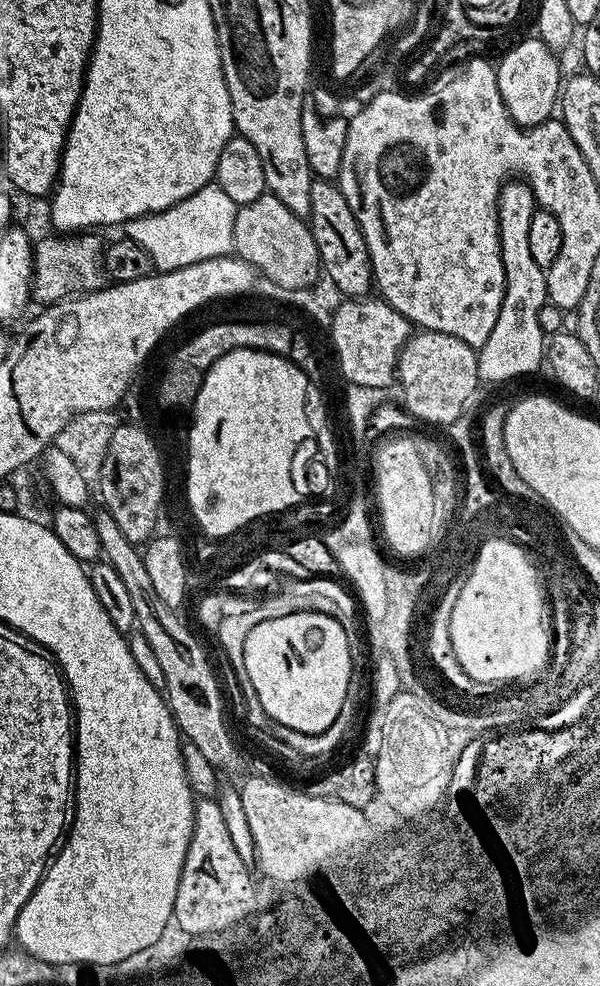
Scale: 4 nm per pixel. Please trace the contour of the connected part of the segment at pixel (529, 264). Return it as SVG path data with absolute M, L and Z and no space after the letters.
M512 178L500 190L498 206L498 238L501 242L502 266L505 268L505 290L498 311L498 320L490 338L478 350L476 361L481 381L504 384L519 376L536 372L546 360L546 333L538 322L542 306L549 303L549 283L546 270L534 262L530 251L530 222L538 207L536 196L523 179Z

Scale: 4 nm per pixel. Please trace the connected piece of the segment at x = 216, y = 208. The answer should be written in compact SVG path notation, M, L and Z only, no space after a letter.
M210 183L202 190L190 194L190 198L175 204L173 208L129 220L126 236L146 250L153 265L161 272L196 265L215 256L227 256L233 251L232 235L237 207L237 204L230 202L230 197L221 188Z

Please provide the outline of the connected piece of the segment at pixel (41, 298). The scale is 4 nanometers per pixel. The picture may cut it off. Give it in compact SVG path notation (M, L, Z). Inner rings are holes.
M49 234L34 244L32 250L32 295L31 299L40 306L58 304L62 300L70 300L74 296L85 296L88 292L96 292L105 287L104 271L105 241L100 241L96 234Z

